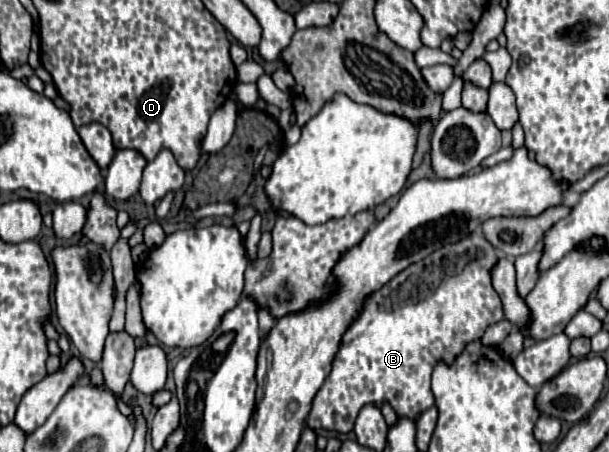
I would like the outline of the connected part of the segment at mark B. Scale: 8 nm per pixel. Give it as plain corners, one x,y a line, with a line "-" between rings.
470,235
456,245
444,245
444,249
428,255
422,263
418,263
418,267
400,271
382,289
368,295
364,299
360,317
356,317
340,341
332,369
312,401
306,427
312,431
326,429
336,433
350,433
364,405
382,407
382,403
390,403
398,417
408,419
414,419
424,409
432,407
434,397
430,389
430,377
434,365
440,361
452,361
456,353
464,351
464,345
480,339
488,325
504,319
502,301
492,289
490,281
490,269
496,261
496,249
482,235

